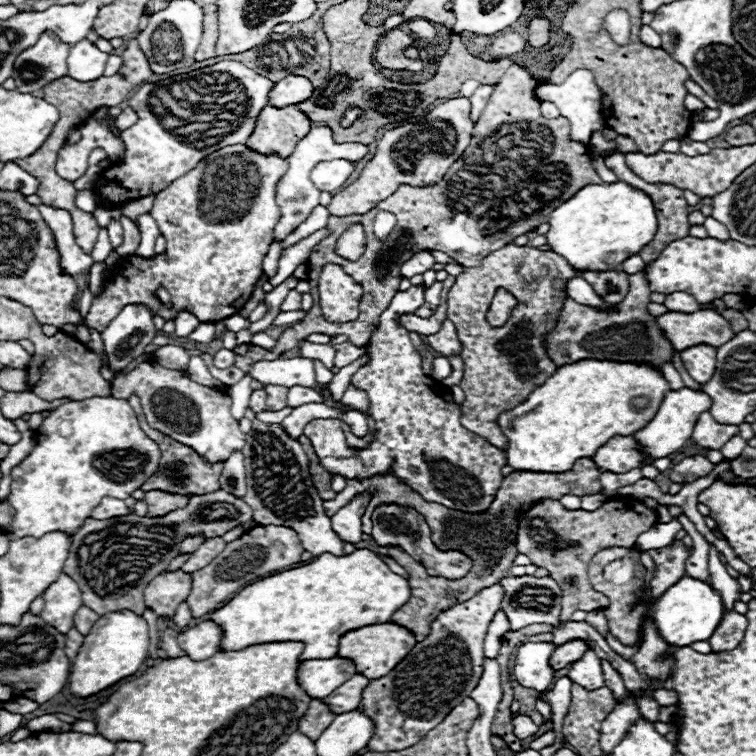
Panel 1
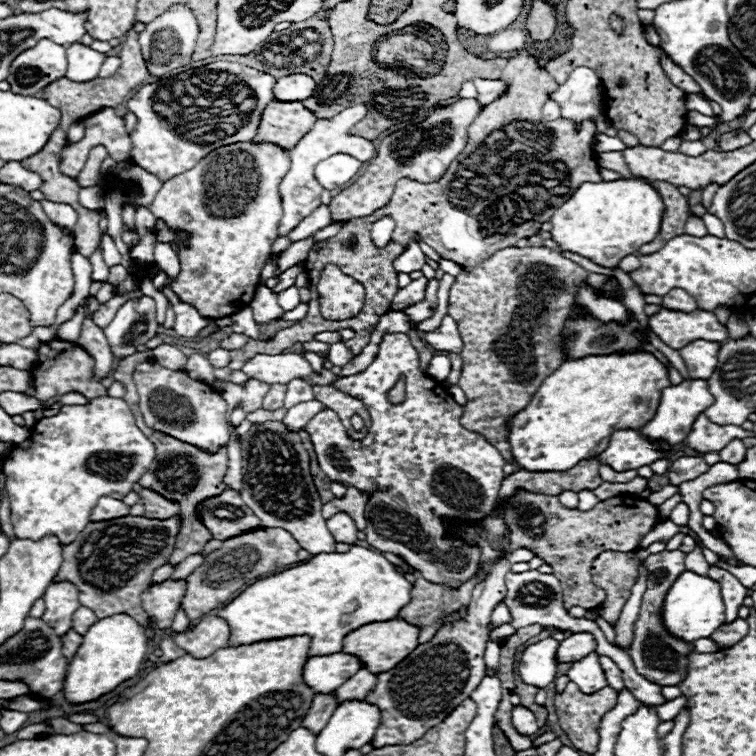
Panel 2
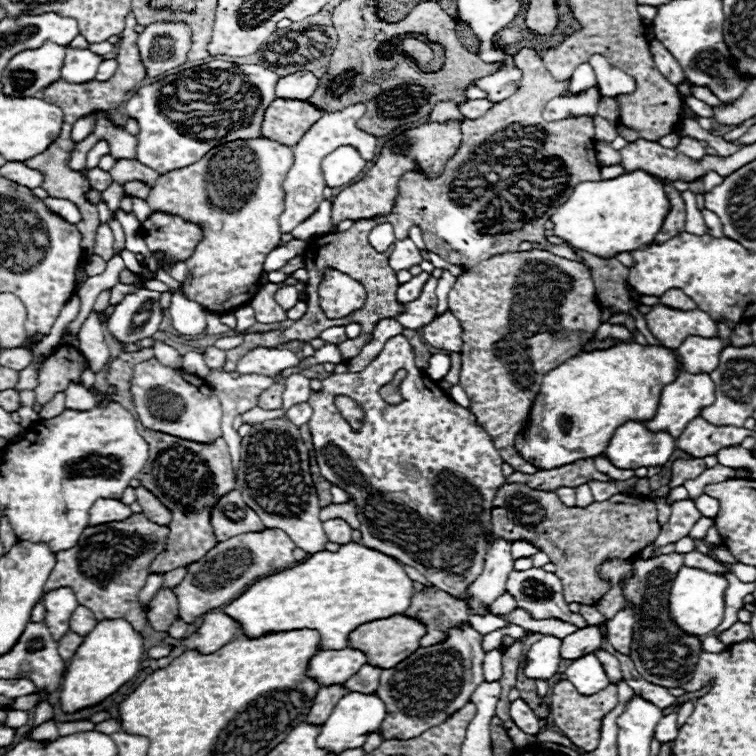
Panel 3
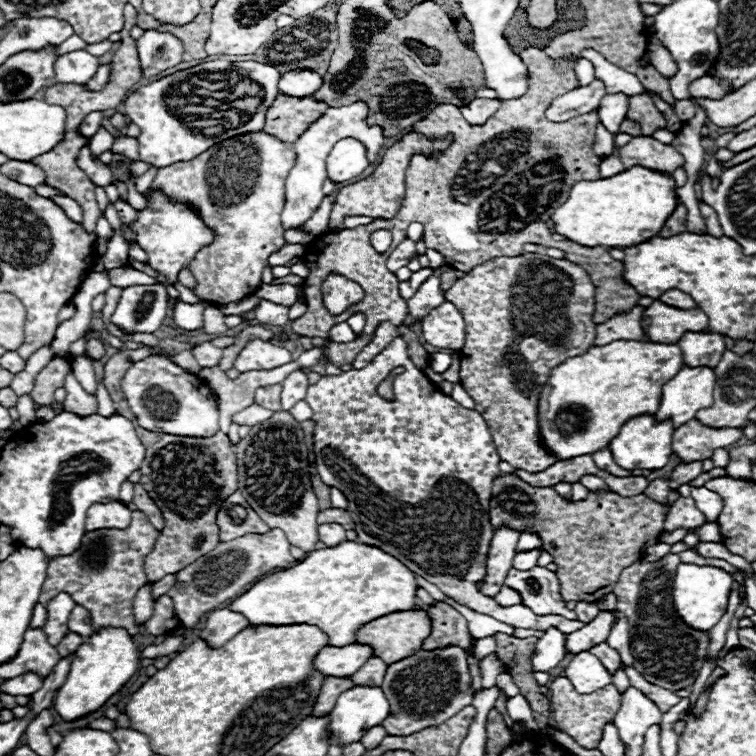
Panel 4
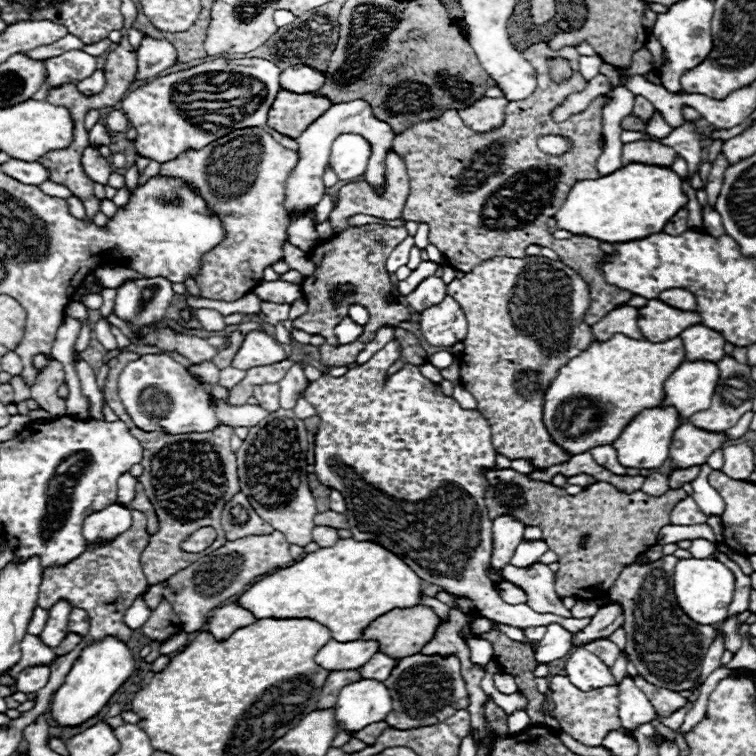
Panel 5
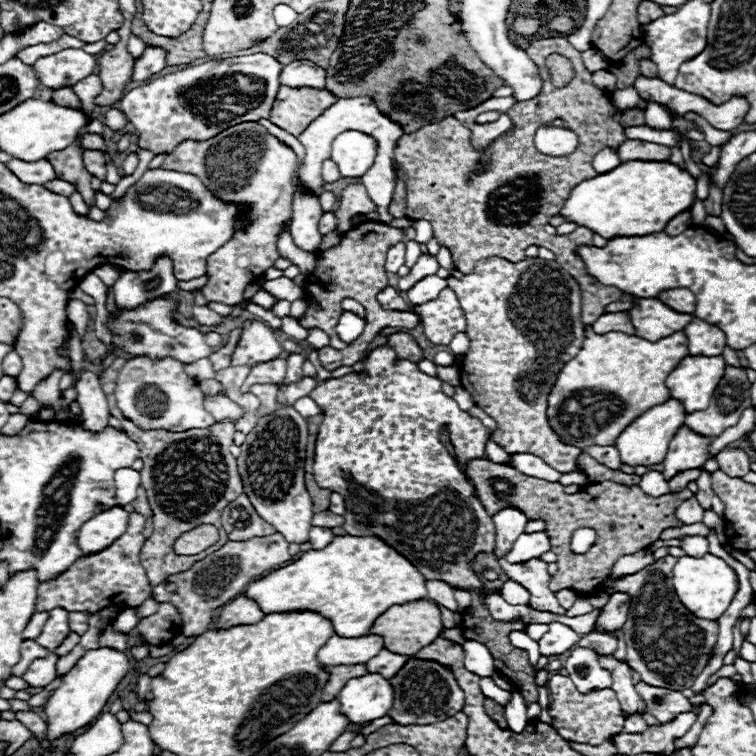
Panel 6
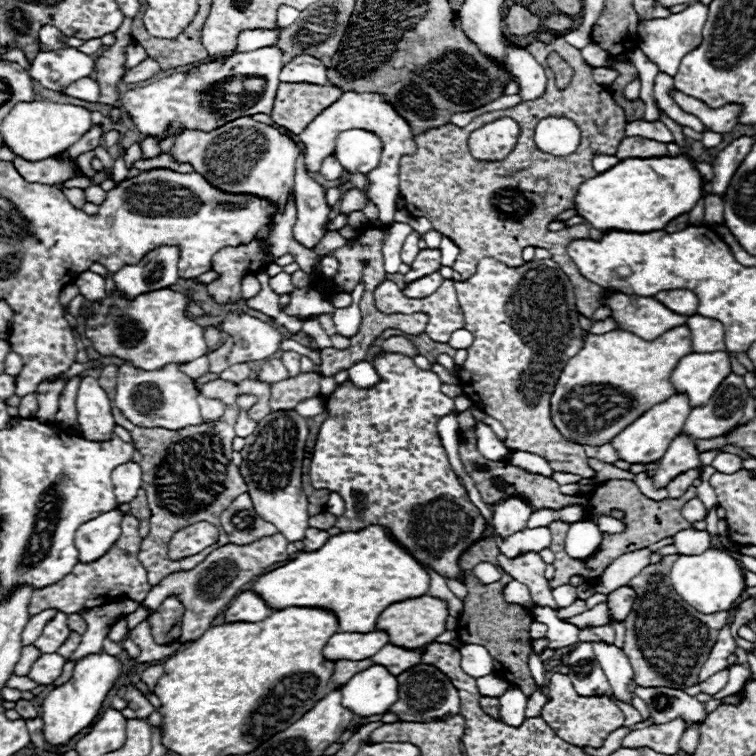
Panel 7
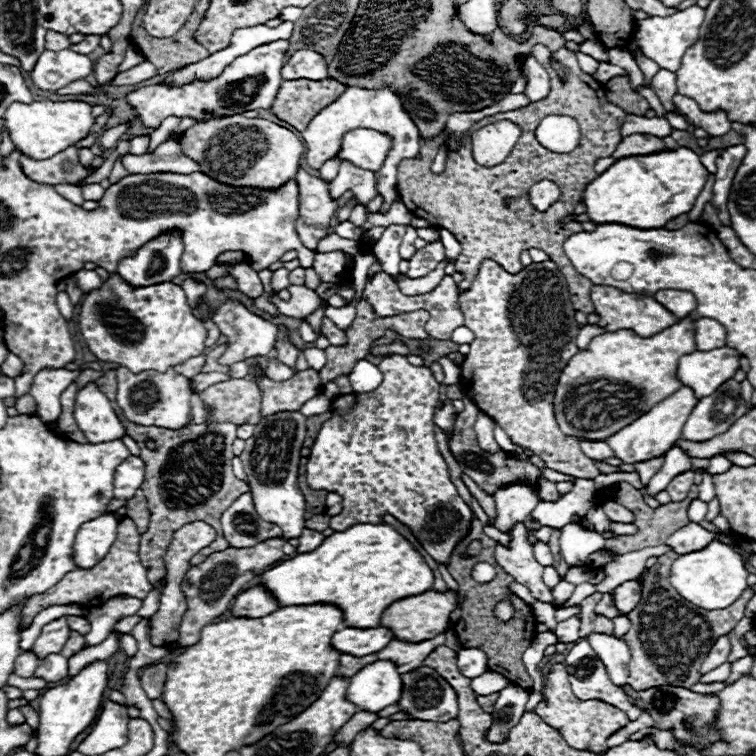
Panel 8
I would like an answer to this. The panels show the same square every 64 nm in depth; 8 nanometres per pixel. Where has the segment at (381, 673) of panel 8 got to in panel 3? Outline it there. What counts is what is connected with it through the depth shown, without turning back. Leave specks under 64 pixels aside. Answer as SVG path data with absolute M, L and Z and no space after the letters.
M362 692L344 694L340 698L340 702L336 704L336 708L332 710L330 718L324 722L322 732L318 736L318 744L320 744L320 748L328 748L336 754L340 754L342 750L348 750L348 748L362 746L366 742L366 736L380 728L380 724L384 722L384 716L386 716L386 704L376 696L376 692L372 692L372 694L362 694Z

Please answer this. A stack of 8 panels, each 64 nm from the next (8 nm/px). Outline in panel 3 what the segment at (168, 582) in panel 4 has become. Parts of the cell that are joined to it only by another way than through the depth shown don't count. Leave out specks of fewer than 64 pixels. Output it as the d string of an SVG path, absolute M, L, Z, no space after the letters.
M184 566L184 568L176 568L176 572L168 572L168 574L164 574L164 584L162 584L162 588L174 588L174 586L184 578L186 568L188 568L188 566Z

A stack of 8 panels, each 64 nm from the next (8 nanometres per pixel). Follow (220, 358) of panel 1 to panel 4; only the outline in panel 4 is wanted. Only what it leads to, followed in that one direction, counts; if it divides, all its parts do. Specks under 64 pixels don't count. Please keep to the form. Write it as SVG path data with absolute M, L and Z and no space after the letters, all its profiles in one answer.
M200 342L192 348L192 356L200 366L216 366L222 356L222 348L212 346L210 342Z

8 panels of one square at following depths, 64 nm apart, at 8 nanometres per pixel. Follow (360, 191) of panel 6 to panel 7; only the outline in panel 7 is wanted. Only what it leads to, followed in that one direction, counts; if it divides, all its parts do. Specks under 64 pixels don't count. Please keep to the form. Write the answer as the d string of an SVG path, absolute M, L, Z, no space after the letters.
M352 188L350 192L346 192L346 194L342 196L342 202L340 202L340 212L350 214L350 212L354 212L354 210L362 210L362 208L366 206L366 202L368 202L368 198L366 198L360 190Z

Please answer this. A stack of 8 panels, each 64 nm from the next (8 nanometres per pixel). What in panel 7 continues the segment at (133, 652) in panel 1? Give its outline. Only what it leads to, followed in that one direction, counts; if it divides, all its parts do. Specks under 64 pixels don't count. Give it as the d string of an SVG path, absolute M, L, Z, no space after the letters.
M90 654L84 660L80 660L74 668L74 676L48 692L48 696L42 700L42 722L44 722L44 740L50 746L66 746L80 730L90 726L96 716L100 714L102 702L112 688L114 680L120 674L120 662L110 654Z

